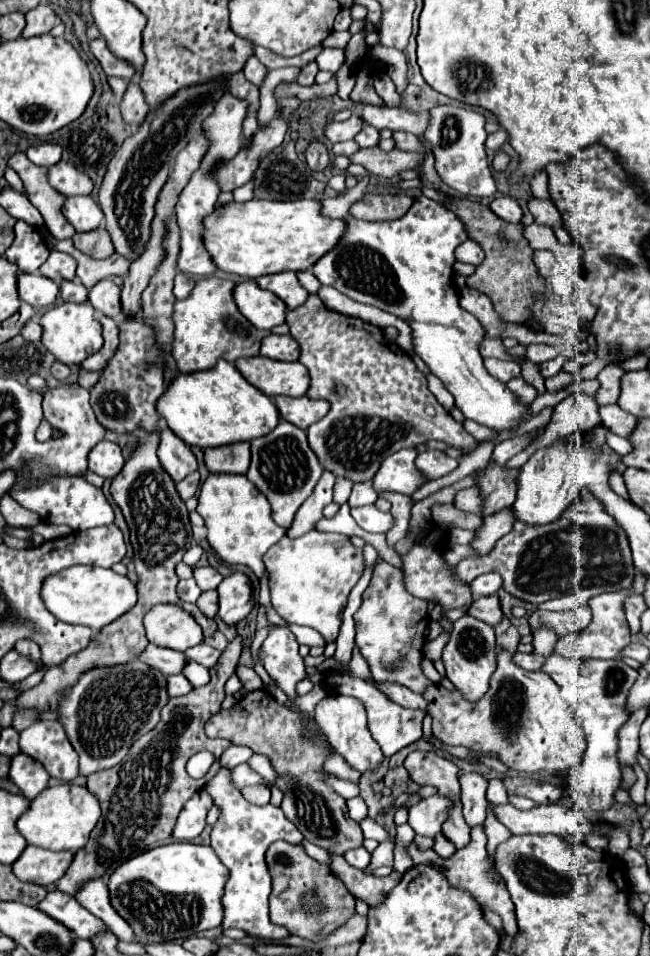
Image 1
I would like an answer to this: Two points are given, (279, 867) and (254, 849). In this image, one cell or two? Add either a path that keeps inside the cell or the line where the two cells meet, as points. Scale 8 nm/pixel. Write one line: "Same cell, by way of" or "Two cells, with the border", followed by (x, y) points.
Two cells, with the border (272, 921), (269, 916), (271, 875), (265, 862), (266, 851), (276, 841), (288, 841), (295, 845), (302, 845)

